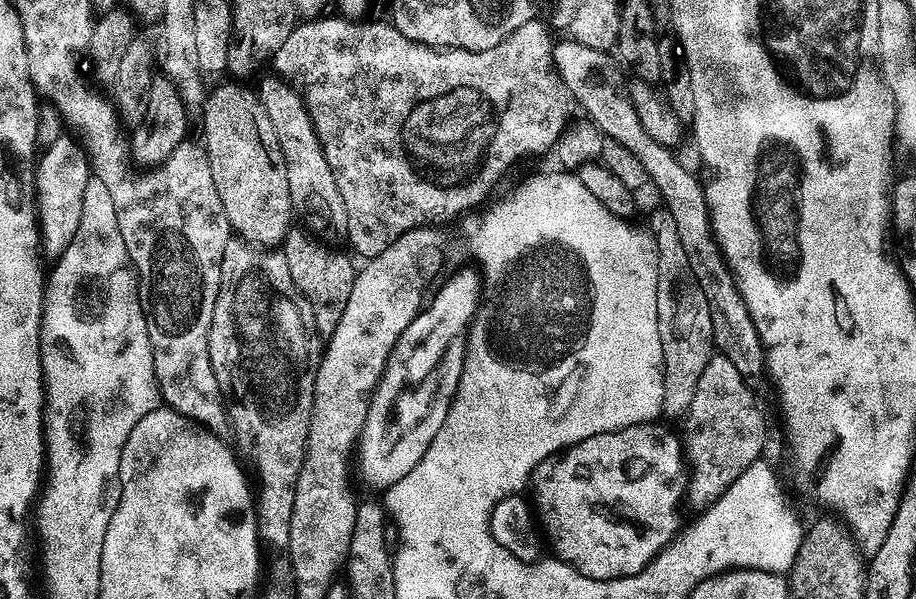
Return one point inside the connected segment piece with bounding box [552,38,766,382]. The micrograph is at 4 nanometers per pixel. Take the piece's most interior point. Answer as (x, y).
(594, 80)

